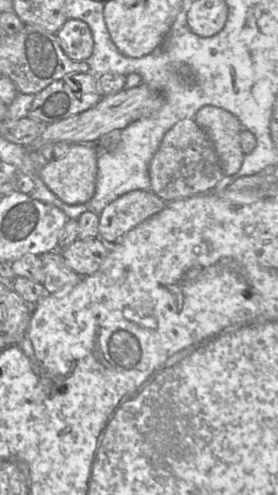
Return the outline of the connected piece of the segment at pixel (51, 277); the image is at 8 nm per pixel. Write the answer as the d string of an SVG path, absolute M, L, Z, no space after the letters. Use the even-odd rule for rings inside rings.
M59 250L44 253L40 257L45 271L45 294L66 293L81 280L82 276L66 264Z

